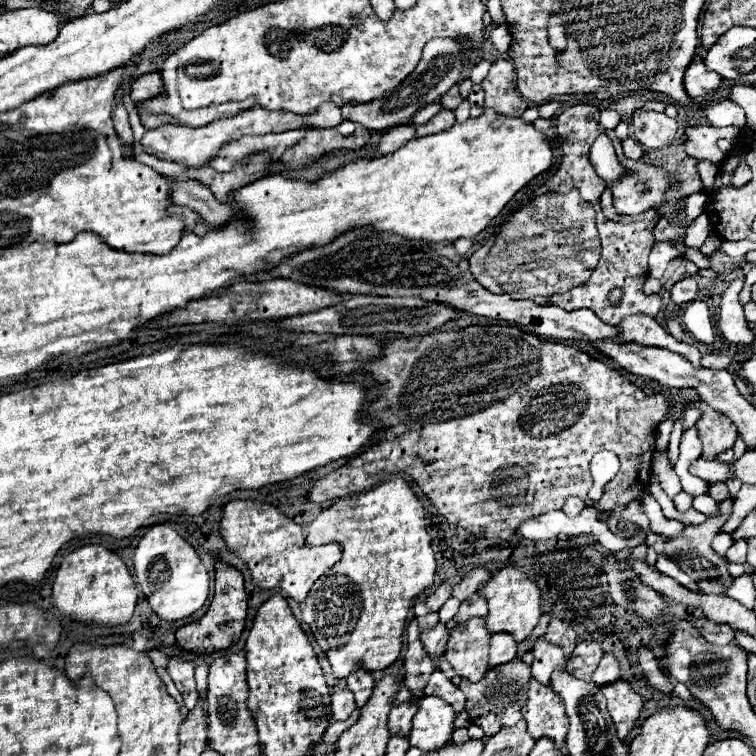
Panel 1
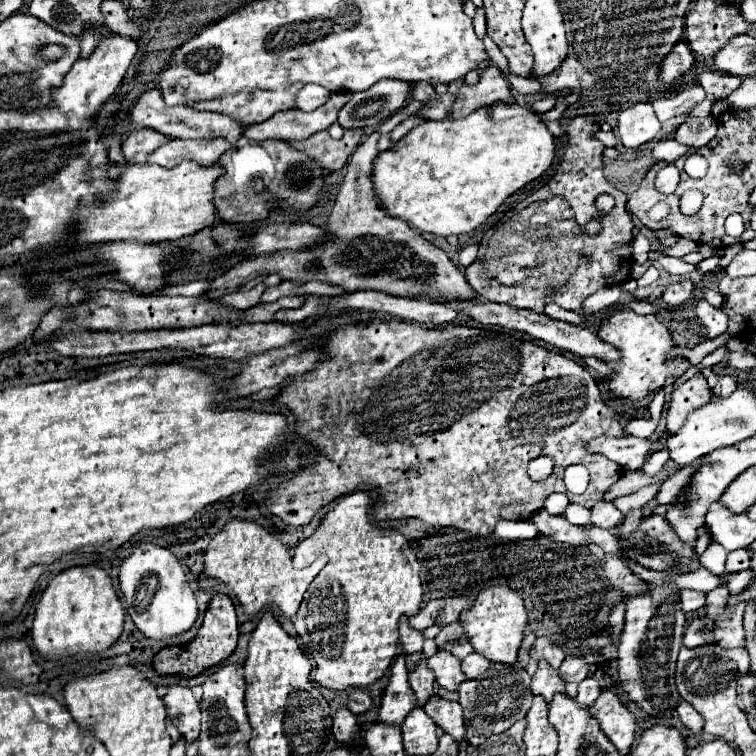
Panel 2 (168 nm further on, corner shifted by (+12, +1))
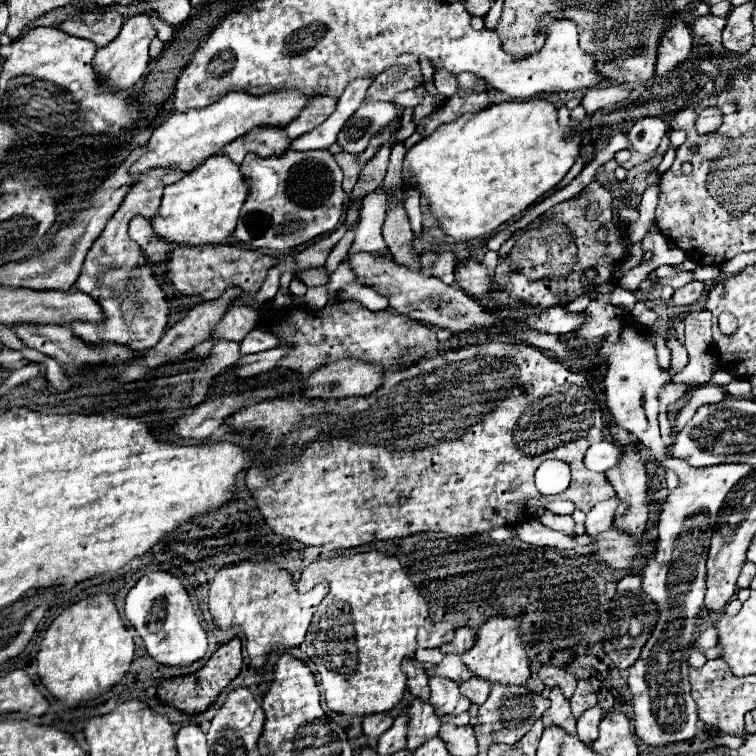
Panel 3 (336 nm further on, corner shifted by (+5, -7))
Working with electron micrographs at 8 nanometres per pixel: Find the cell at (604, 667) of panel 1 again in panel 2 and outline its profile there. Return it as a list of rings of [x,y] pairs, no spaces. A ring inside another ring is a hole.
[[[588,676],[588,680],[582,680],[582,682],[580,682],[576,702],[578,702],[582,708],[590,708],[590,706],[596,702],[598,696],[600,696],[600,686],[598,686],[598,682],[596,682],[592,676]]]

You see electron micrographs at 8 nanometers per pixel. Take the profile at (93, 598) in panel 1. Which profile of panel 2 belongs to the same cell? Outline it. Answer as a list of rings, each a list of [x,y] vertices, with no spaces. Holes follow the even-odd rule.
[[[98,566],[70,568],[54,576],[42,592],[32,624],[32,642],[46,660],[90,660],[92,654],[106,652],[122,634],[124,608],[116,596],[110,576]]]

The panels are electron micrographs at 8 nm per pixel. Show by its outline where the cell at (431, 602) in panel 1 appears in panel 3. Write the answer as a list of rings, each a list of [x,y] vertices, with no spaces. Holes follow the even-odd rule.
[[[447,620],[431,624],[431,628],[419,628],[417,644],[421,648],[439,648],[441,644],[453,640],[453,630],[453,624]]]

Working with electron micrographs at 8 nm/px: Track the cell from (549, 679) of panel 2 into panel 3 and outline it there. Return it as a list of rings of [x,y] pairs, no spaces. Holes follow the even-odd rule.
[[[551,688],[549,700],[551,700],[551,706],[549,706],[549,710],[541,716],[541,722],[543,722],[543,724],[559,724],[561,728],[565,728],[565,732],[575,734],[575,718],[573,718],[573,714],[571,714],[569,700],[561,694],[559,688]]]

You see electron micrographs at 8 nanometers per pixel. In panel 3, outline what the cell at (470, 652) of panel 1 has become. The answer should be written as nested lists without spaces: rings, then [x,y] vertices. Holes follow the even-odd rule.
[[[431,676],[429,686],[431,686],[431,704],[435,706],[435,712],[439,716],[467,712],[471,700],[467,700],[467,696],[459,692],[459,684],[455,680]]]

